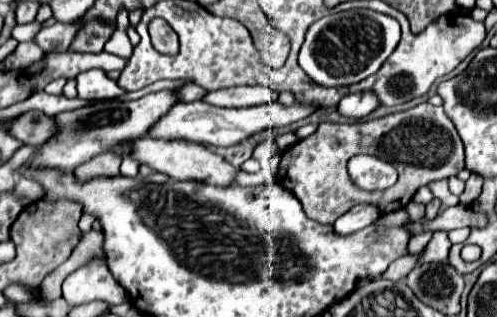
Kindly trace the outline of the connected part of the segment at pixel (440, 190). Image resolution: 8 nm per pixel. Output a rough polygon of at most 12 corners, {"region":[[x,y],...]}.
{"region":[[447,179],[431,182],[433,196],[442,201],[441,209],[460,203],[450,192]]}

